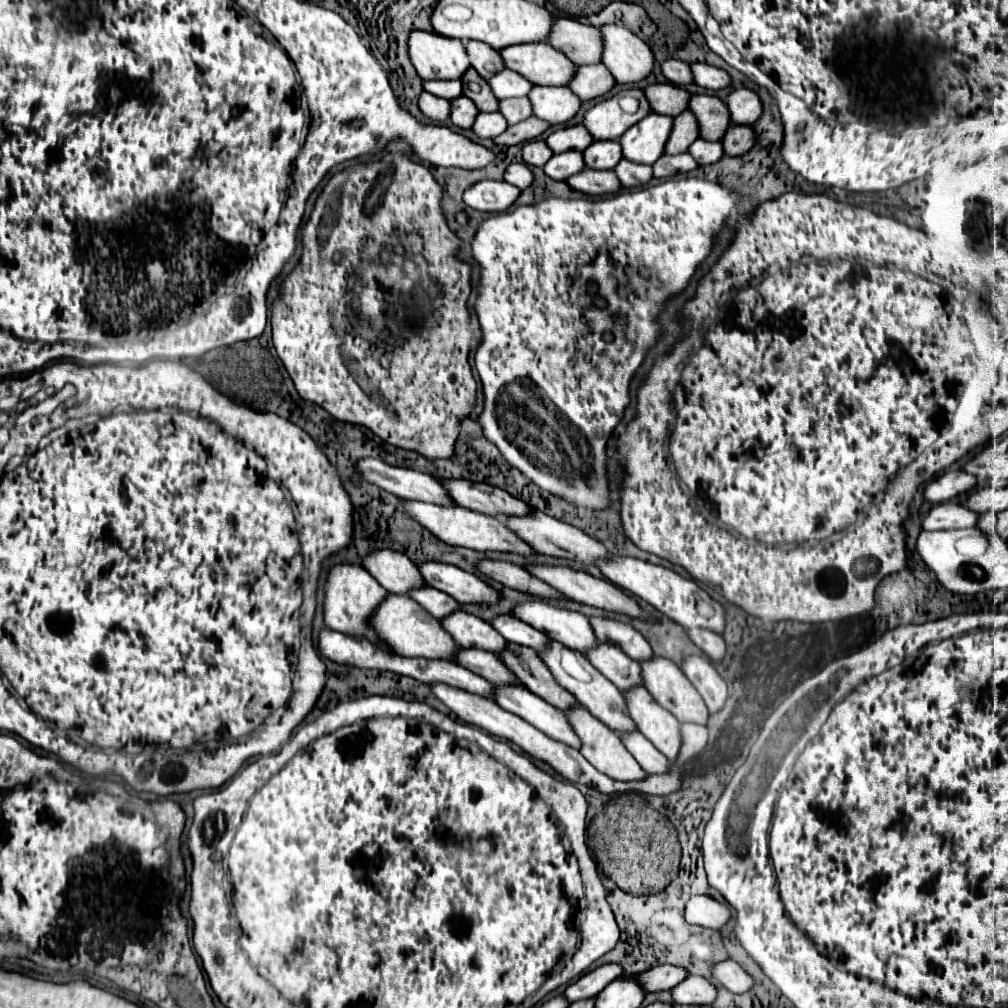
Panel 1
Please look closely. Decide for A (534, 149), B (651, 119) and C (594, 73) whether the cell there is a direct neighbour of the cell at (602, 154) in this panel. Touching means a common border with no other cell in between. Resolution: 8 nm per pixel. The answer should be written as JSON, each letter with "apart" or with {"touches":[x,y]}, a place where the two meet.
{"A":"apart","B":{"touches":[620,147]},"C":"apart"}

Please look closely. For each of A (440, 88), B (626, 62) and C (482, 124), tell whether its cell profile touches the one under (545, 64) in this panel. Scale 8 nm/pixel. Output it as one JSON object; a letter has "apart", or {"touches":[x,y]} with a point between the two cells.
{"A":"apart","B":"apart","C":"apart"}

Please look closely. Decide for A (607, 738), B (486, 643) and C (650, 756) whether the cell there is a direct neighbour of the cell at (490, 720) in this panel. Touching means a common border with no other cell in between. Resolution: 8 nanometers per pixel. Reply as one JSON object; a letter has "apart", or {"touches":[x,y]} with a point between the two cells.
{"A":{"touches":[605,773]},"B":"apart","C":{"touches":[656,773]}}

